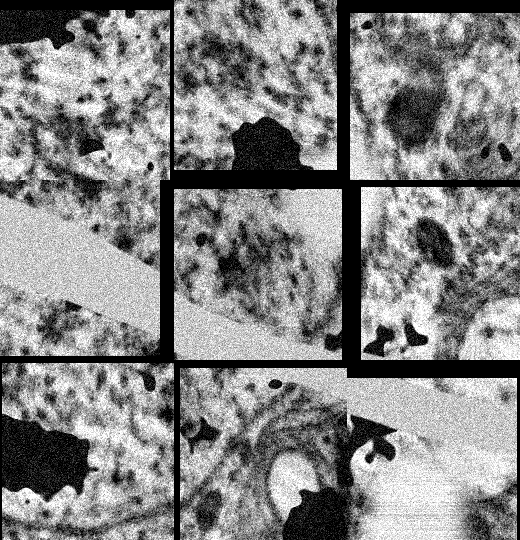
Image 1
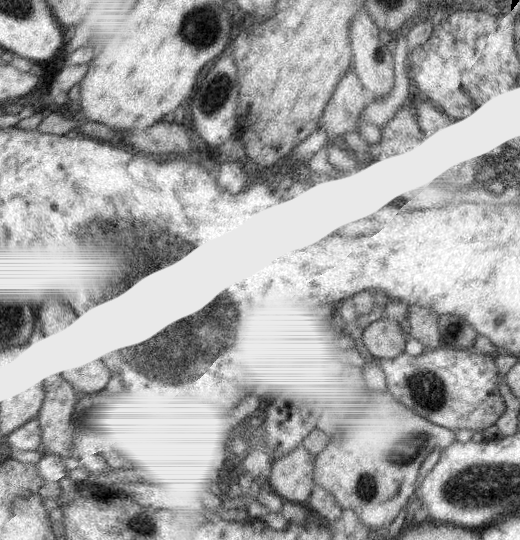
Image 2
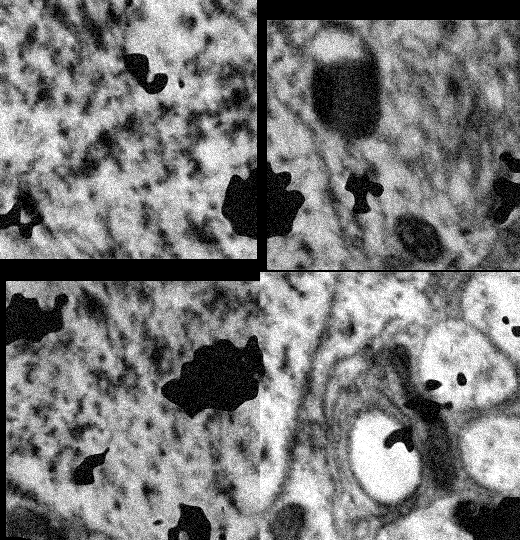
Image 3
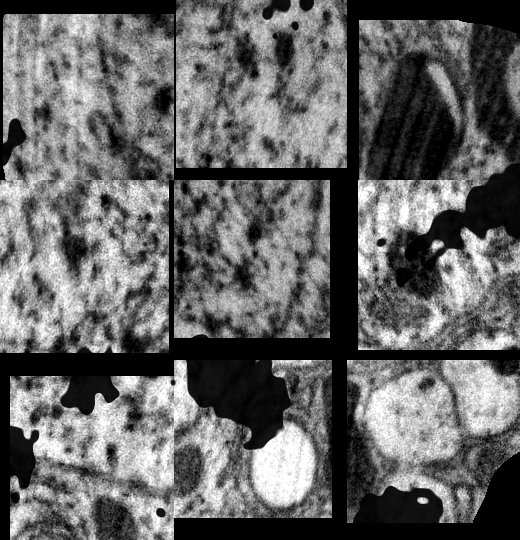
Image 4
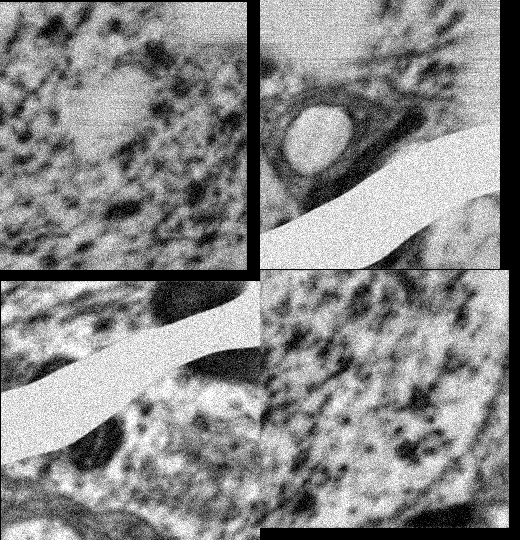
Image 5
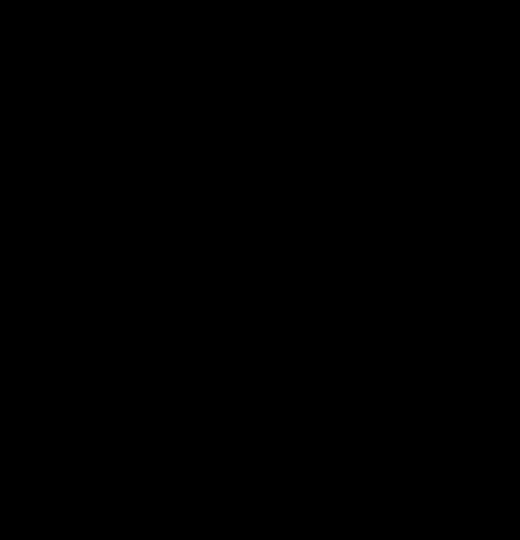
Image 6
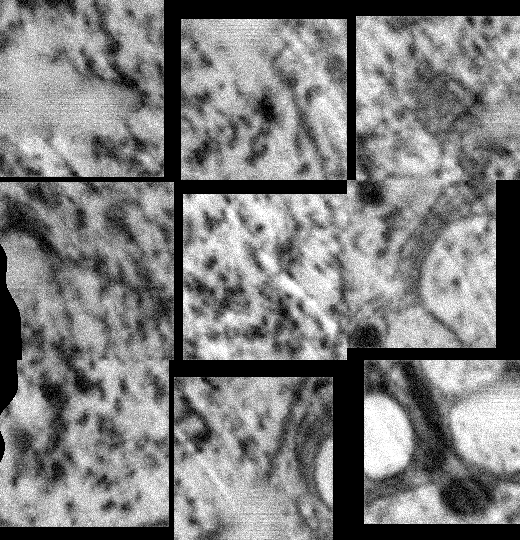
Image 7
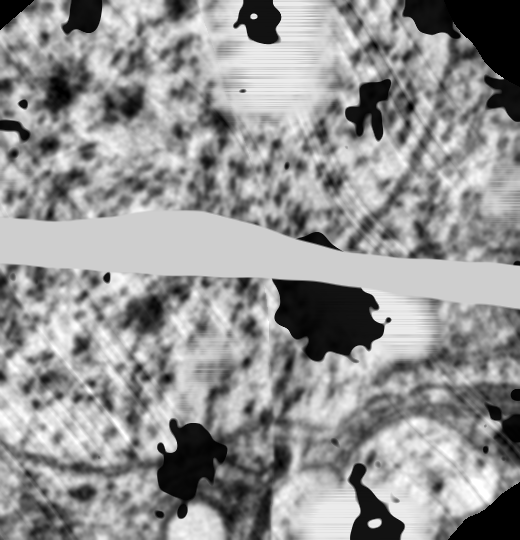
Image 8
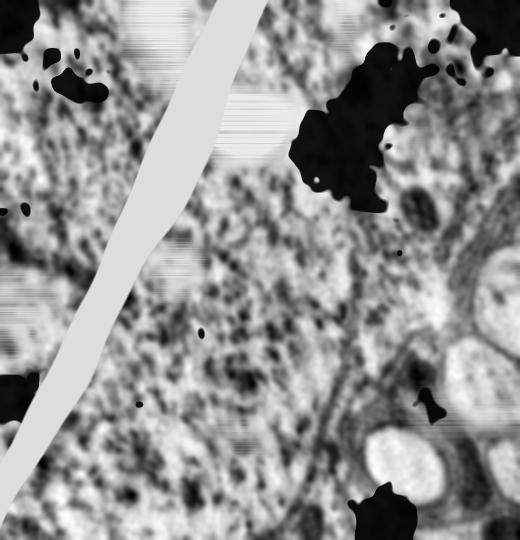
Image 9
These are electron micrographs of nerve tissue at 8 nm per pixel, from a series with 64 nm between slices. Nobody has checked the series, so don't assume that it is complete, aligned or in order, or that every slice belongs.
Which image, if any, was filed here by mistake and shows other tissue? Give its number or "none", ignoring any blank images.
2

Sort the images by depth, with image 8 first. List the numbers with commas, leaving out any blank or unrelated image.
8, 7, 9, 1, 3, 5, 4

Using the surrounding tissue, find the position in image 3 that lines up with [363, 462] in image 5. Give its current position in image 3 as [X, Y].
[242, 132]

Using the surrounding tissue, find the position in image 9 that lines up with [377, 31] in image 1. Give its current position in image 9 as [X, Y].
[292, 9]

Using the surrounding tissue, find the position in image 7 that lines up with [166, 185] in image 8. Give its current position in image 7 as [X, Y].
[132, 316]

